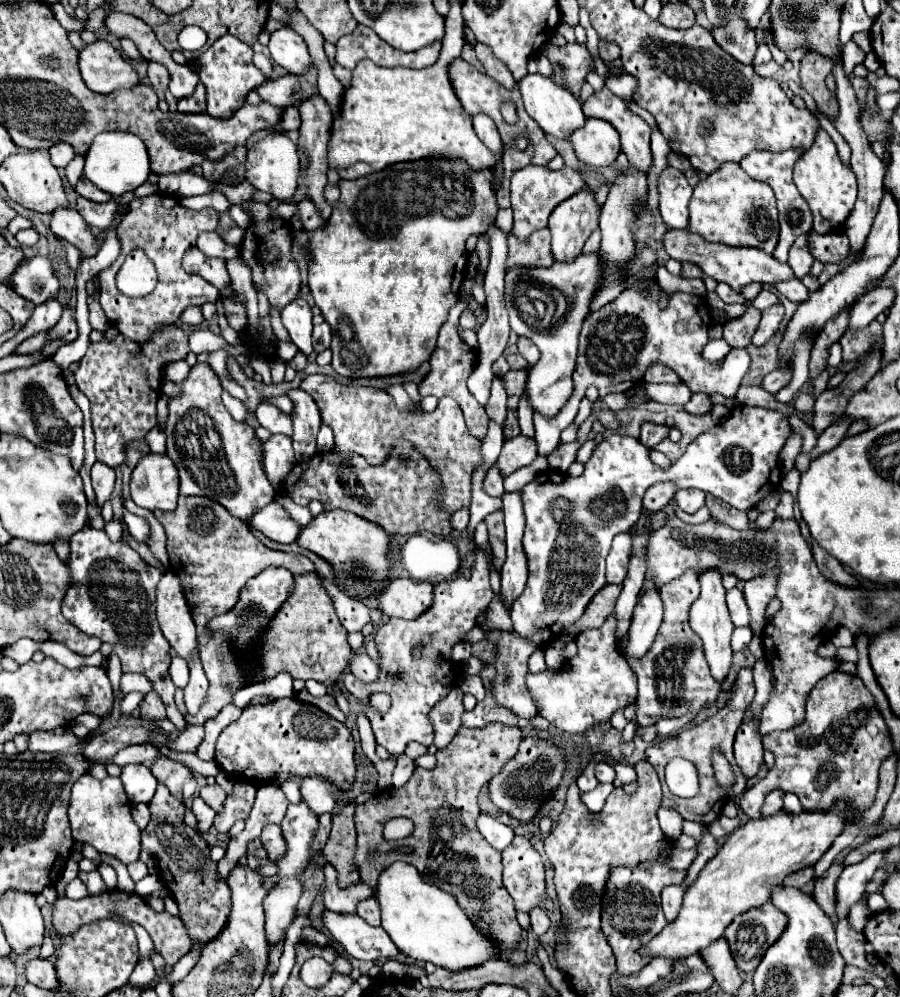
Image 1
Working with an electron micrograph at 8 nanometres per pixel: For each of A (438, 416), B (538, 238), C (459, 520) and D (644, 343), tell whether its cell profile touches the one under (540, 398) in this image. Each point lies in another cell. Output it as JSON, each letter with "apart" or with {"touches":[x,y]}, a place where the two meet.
{"A":"apart","B":{"touches":[530,266]},"C":"apart","D":{"touches":[571,376]}}

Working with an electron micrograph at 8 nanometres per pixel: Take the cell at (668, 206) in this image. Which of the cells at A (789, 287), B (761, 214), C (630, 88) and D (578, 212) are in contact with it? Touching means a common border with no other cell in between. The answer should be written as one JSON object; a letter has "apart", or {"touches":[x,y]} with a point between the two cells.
{"A":"apart","B":{"touches":[688,209]},"C":"apart","D":"apart"}

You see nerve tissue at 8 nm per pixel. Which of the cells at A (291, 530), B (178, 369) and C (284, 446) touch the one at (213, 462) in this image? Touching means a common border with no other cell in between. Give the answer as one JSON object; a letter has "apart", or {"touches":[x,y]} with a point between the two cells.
{"A":{"touches":[260,509]},"B":{"touches":[185,376]},"C":{"touches":[264,467]}}

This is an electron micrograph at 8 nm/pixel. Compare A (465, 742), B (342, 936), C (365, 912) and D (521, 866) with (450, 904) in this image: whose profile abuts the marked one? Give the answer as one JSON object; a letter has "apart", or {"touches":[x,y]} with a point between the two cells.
{"A":{"touches":[448,894]},"B":{"touches":[391,940]},"C":{"touches":[379,910]},"D":"apart"}

